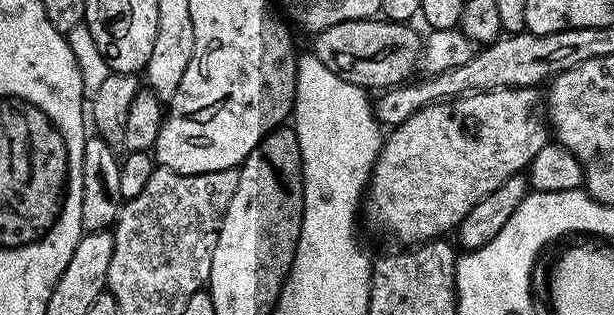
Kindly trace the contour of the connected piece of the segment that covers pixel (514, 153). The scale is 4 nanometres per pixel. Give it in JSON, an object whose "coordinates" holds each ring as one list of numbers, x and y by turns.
{"coordinates":[[500,87,498,91,480,91,474,95,463,95,460,99,447,99,444,103,432,103,419,109,419,113,407,117,407,121,403,121,388,132,389,136,386,137,385,144,382,147,380,144,379,150,376,152,373,172,367,188,367,198,363,203,364,210,366,212,369,210,370,217,383,230,390,231,401,242,398,243,401,245,420,245,448,236,448,231,450,234,456,229,463,221,463,217,467,217,467,213,471,213,471,209,475,209,475,205,479,205,479,201,483,201,487,197,487,193,499,189,499,185,503,185,503,181,507,181,513,175,524,172,528,168,529,162,535,157,535,153,539,153,539,149,545,147,547,123,542,112,541,115,537,112,537,93,532,87]]}

